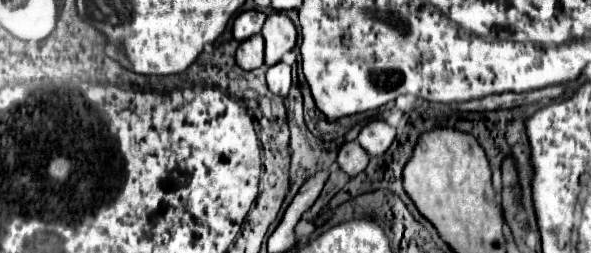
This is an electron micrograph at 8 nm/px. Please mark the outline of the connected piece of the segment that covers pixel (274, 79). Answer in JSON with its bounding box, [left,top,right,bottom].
[266,62,290,96]

